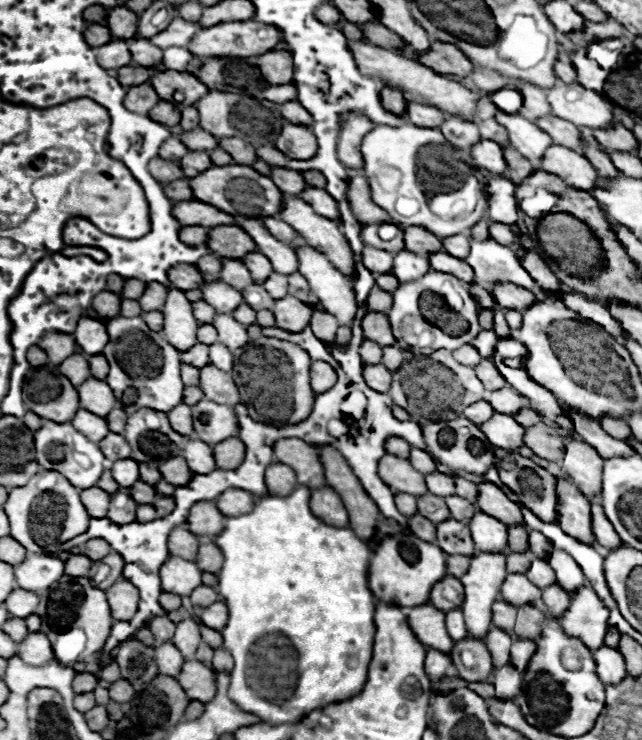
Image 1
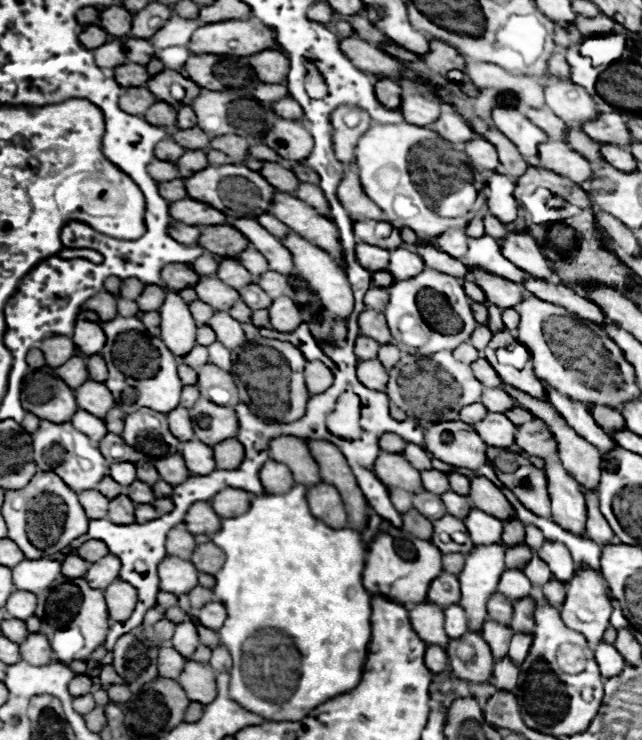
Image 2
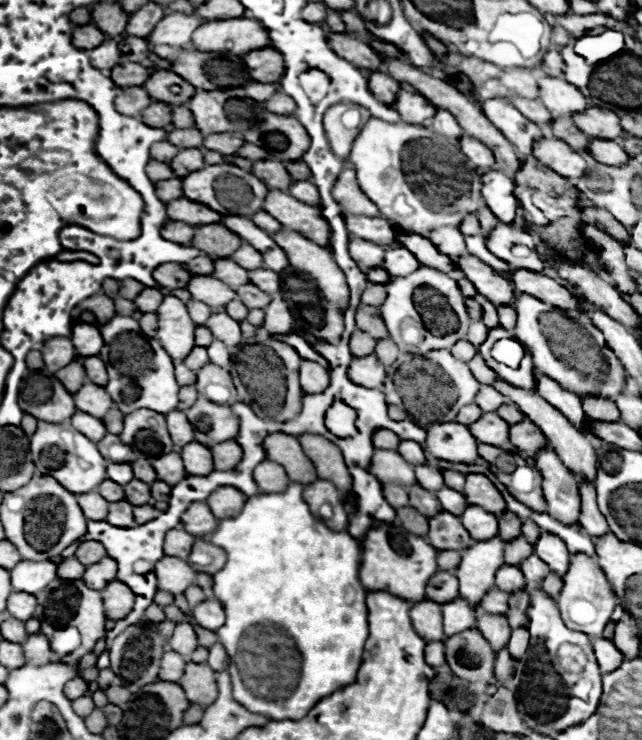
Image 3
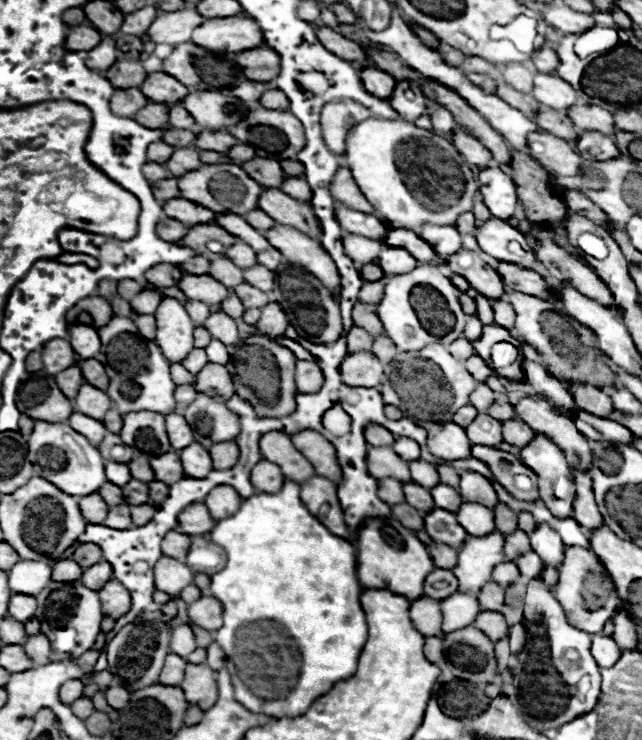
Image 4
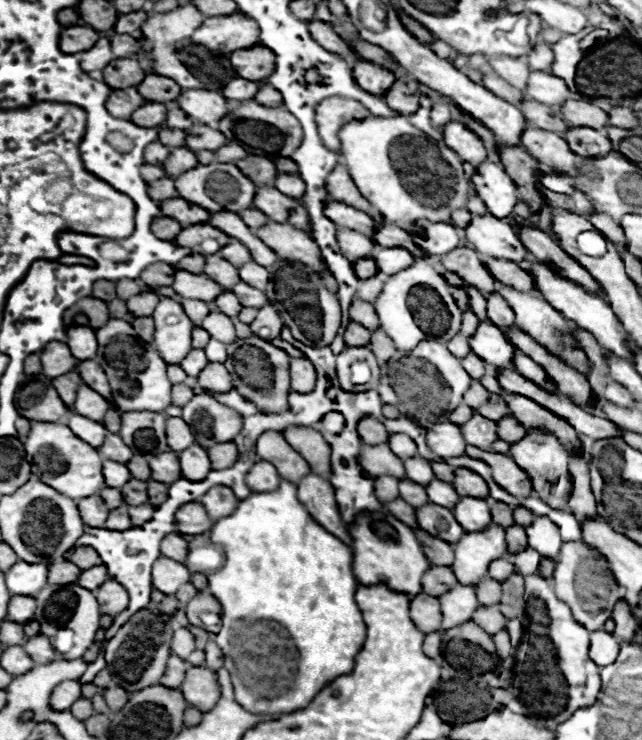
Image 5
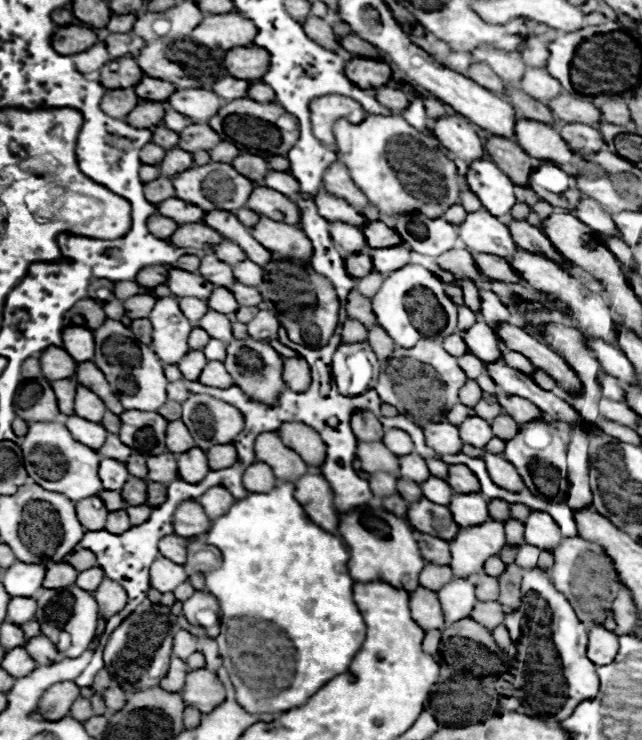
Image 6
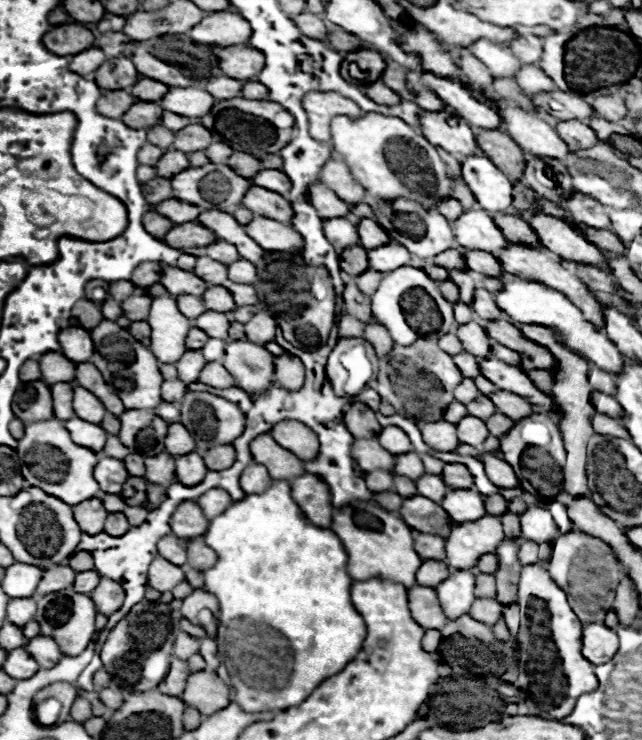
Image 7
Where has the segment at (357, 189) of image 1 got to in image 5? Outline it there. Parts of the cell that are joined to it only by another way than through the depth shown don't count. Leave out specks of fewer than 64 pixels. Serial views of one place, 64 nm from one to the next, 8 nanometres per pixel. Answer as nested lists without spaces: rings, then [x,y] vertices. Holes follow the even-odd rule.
[[[338,164],[326,178],[326,190],[328,190],[328,196],[338,200],[338,202],[344,202],[348,206],[356,206],[356,210],[364,210],[364,212],[370,212],[372,206],[368,204],[368,200],[358,192],[356,184],[352,182],[348,170],[344,164]]]

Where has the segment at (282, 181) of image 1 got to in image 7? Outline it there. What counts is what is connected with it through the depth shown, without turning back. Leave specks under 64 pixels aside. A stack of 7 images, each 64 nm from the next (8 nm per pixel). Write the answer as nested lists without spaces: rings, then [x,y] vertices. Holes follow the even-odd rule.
[[[234,152],[234,154],[228,158],[226,164],[228,164],[236,174],[240,174],[240,176],[244,176],[244,178],[252,178],[258,170],[262,170],[260,162],[258,162],[254,156],[244,154],[244,152]]]

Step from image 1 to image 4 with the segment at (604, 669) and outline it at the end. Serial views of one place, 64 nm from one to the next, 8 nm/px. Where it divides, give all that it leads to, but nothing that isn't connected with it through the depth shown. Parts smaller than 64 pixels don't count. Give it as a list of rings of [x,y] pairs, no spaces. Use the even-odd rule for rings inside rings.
[[[602,632],[600,634],[592,634],[592,656],[596,660],[596,664],[600,668],[608,668],[608,666],[614,666],[622,654],[622,650],[618,648],[618,644],[614,642],[612,636],[604,636]]]

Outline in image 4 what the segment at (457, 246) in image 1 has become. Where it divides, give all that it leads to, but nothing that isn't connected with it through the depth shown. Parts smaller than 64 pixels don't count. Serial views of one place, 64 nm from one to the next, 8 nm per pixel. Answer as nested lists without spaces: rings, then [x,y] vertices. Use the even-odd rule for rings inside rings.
[[[426,224],[426,236],[418,234],[424,242],[428,242],[432,246],[432,250],[436,250],[438,256],[448,258],[450,254],[454,254],[456,250],[462,248],[462,236],[456,230],[456,226],[434,226],[434,224]]]

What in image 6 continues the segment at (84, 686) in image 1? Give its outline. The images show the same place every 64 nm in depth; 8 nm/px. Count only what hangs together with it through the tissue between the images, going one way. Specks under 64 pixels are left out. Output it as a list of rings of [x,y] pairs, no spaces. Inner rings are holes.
[[[60,682],[50,686],[40,698],[40,710],[44,710],[50,720],[62,720],[68,716],[72,702],[80,696],[80,688],[74,682]]]

